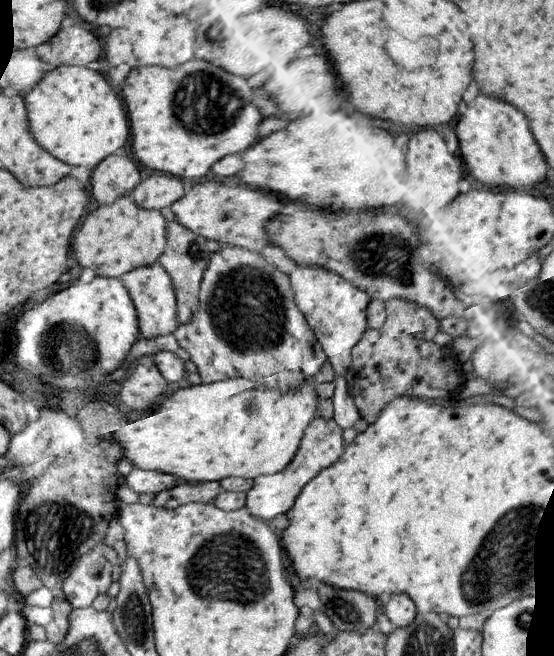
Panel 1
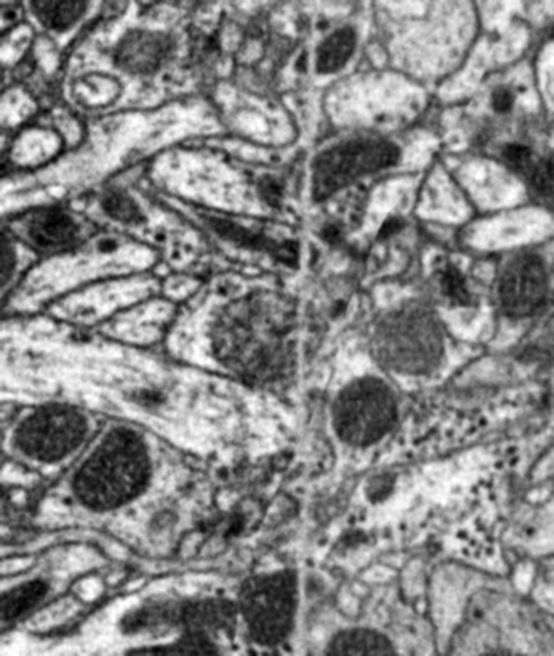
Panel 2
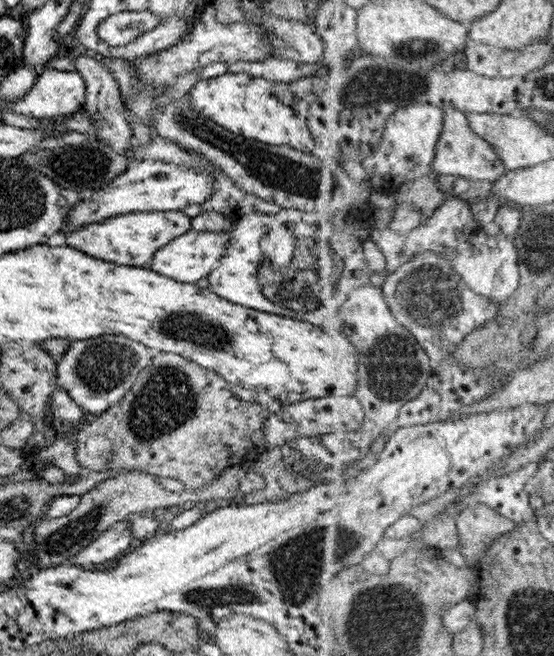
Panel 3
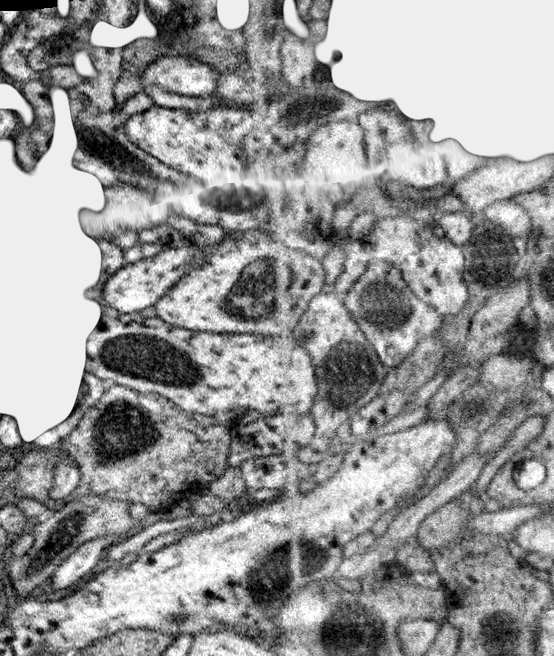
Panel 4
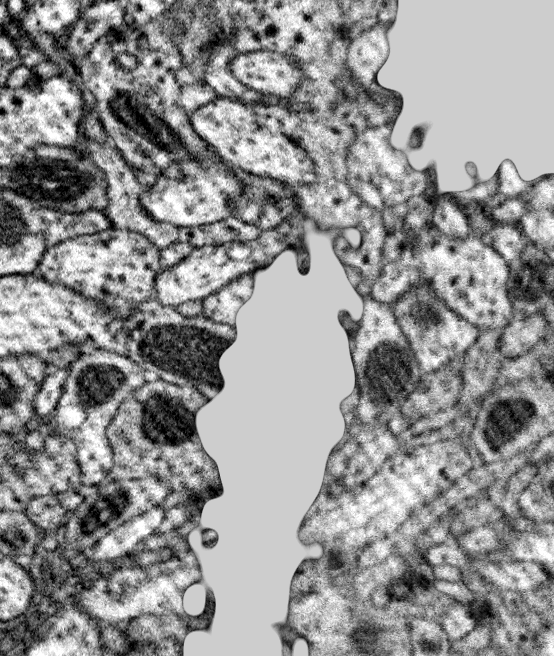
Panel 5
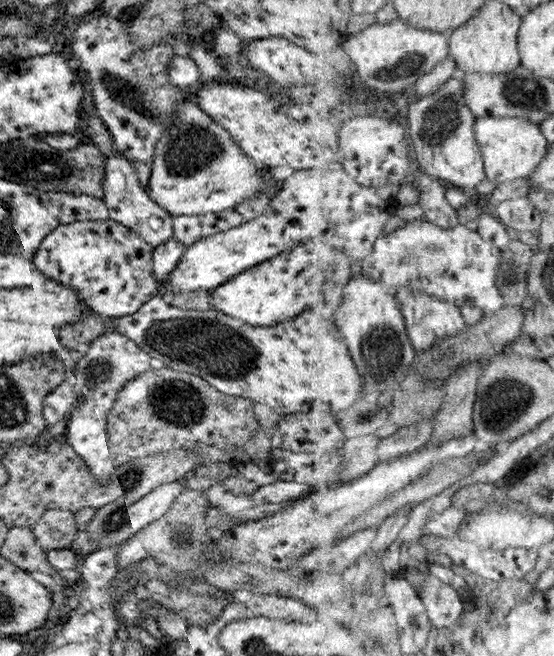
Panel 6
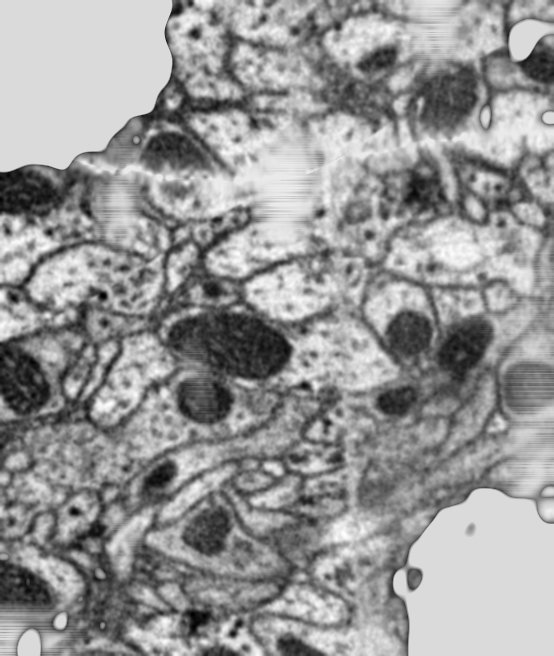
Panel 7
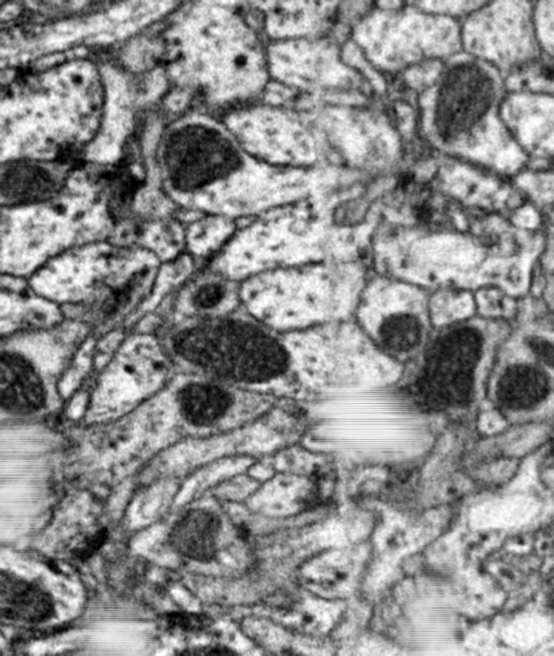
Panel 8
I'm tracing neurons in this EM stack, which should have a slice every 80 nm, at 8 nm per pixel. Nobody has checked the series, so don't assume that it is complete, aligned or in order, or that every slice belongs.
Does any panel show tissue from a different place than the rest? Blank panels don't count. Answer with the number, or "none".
1

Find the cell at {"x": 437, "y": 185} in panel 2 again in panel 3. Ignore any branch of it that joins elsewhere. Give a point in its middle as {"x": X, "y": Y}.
{"x": 464, "y": 154}

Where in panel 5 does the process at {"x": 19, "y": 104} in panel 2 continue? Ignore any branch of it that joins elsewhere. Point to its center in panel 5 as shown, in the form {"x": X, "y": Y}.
{"x": 56, "y": 9}

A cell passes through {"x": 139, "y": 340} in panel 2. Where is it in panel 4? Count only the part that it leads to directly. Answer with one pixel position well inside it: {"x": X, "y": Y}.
{"x": 137, "y": 286}

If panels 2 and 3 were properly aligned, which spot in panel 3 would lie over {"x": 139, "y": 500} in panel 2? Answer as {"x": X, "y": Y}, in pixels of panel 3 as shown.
{"x": 181, "y": 432}

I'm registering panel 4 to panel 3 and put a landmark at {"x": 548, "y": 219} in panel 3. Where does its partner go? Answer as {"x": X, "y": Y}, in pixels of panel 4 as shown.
{"x": 492, "y": 225}

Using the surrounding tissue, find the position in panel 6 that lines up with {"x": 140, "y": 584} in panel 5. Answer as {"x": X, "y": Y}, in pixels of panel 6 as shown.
{"x": 153, "y": 599}

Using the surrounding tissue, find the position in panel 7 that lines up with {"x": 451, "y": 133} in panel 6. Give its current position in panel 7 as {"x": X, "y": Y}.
{"x": 458, "y": 113}

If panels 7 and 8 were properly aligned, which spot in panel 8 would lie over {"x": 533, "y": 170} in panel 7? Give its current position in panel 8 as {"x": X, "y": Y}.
{"x": 524, "y": 175}

